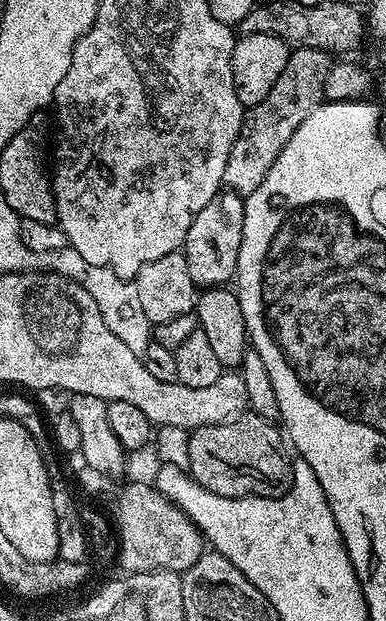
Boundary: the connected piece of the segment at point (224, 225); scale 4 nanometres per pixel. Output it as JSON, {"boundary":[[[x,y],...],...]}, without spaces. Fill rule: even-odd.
{"boundary":[[[221,189],[192,220],[184,253],[188,260],[188,272],[194,285],[199,288],[226,286],[237,275],[238,257],[240,256],[240,236],[244,236],[244,198],[233,190]]]}

